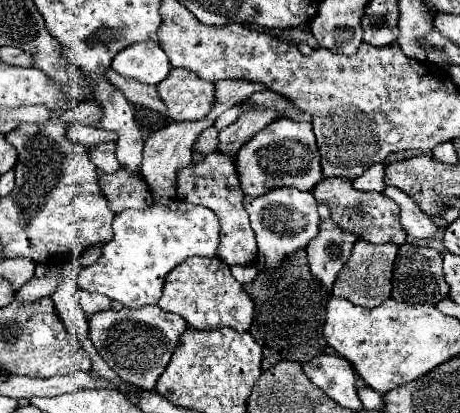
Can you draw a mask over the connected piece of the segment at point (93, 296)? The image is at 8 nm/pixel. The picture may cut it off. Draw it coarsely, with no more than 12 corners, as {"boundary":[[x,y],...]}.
{"boundary":[[80,291],[78,301],[86,315],[112,309],[106,295]]}

